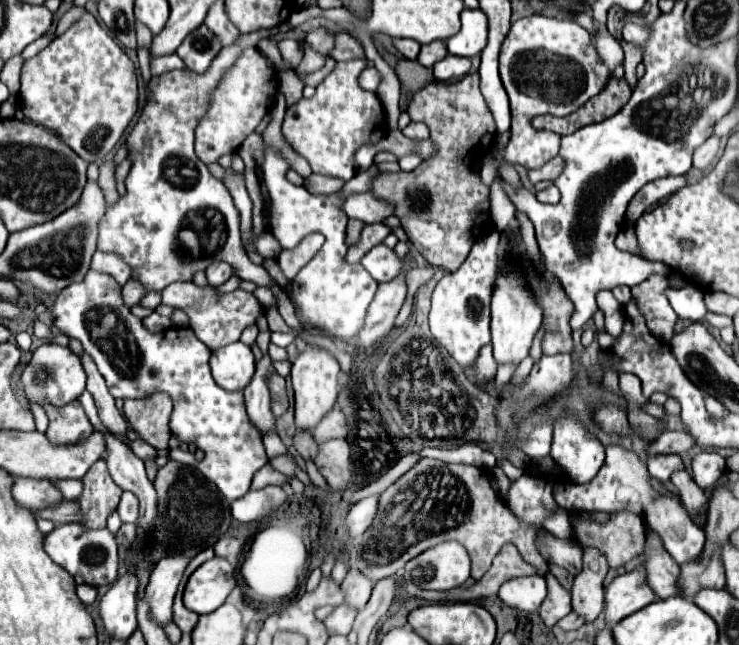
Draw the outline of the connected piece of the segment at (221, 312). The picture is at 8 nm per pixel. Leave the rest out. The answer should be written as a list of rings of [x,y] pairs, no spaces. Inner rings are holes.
[[[188,281],[188,283],[170,283],[162,291],[162,303],[182,309],[188,315],[190,327],[196,331],[196,337],[206,347],[210,347],[212,351],[218,349],[218,347],[224,347],[228,343],[238,341],[242,331],[246,327],[254,325],[256,319],[266,313],[266,309],[260,305],[260,301],[254,297],[254,293],[248,293],[248,291],[242,291],[242,289],[236,289],[232,293],[218,293],[212,285],[198,287],[192,281]]]

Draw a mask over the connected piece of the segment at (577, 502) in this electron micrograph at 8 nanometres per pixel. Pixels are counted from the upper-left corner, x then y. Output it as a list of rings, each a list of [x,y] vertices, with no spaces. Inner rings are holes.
[[[616,445],[606,449],[606,461],[590,483],[586,485],[558,483],[558,505],[566,511],[576,511],[576,513],[580,511],[608,511],[608,513],[632,511],[640,515],[652,527],[652,531],[660,533],[664,547],[680,565],[684,561],[696,559],[702,553],[702,547],[706,541],[704,531],[690,519],[690,515],[686,513],[678,497],[674,497],[672,493],[664,493],[664,495],[658,493],[650,485],[646,463],[642,463],[634,451],[616,447]]]

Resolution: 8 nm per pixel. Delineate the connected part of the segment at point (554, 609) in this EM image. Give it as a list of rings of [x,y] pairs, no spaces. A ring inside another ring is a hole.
[[[546,573],[546,583],[548,583],[548,595],[542,601],[538,613],[546,623],[546,627],[554,627],[562,617],[566,617],[572,611],[570,591],[564,589],[552,573]]]

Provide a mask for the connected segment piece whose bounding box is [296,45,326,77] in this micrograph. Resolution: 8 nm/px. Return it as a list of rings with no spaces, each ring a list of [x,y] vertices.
[[[306,45],[306,55],[302,57],[300,65],[296,67],[296,75],[298,75],[298,77],[308,75],[308,73],[312,73],[312,71],[320,69],[320,67],[324,65],[324,61],[326,61],[326,57],[324,57],[324,55],[318,55],[316,51],[310,51],[310,47]]]

